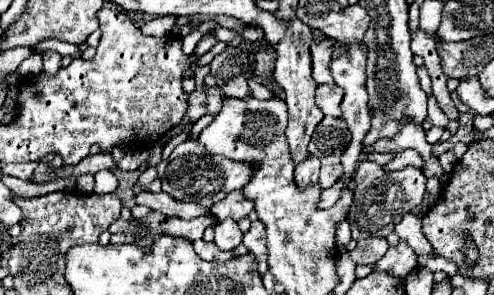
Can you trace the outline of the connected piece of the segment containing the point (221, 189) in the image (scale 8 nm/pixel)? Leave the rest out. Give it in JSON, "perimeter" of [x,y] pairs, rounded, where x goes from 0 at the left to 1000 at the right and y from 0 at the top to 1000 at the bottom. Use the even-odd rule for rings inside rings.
{"perimeter":[[[377,475],[320,563],[320,603],[328,610],[328,644],[340,651],[344,664],[372,678],[372,685],[405,685],[409,698],[425,705],[437,678],[466,658],[470,644],[490,644],[490,631],[498,631],[498,617],[506,617],[506,603],[514,597],[514,576],[518,576],[514,556],[466,549],[466,536],[425,529],[409,508],[409,488],[401,488],[397,475]],[[381,529],[385,529],[385,563],[389,563],[385,610],[377,597]],[[352,549],[360,556],[360,576],[344,576],[344,556],[352,556]],[[336,603],[340,603],[340,617],[336,617]]]}

